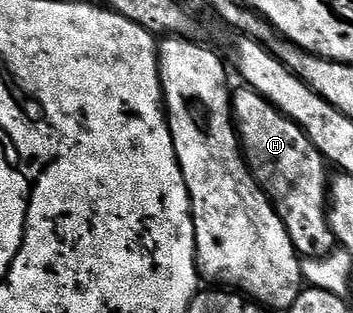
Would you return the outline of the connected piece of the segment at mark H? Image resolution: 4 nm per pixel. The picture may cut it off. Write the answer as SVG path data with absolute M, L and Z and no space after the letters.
M241 88L232 93L232 116L250 174L280 215L299 254L308 258L329 253L336 242L328 216L327 162L300 126L288 120L275 105L269 105L254 89Z

